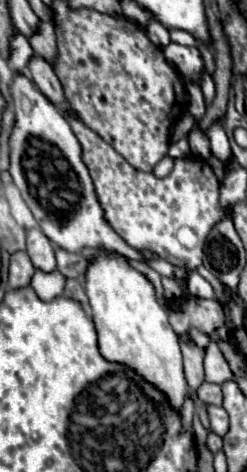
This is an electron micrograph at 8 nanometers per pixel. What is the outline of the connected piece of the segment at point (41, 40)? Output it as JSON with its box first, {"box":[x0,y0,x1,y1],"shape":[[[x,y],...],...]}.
{"box":[28,20,56,62],"shape":[[[40,20],[36,32],[28,38],[28,42],[38,56],[42,56],[48,62],[54,60],[54,56],[56,56],[56,36],[54,36],[54,26],[50,22]]]}

